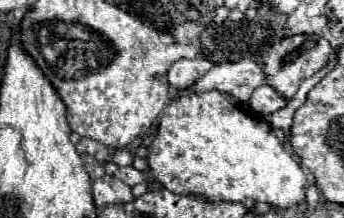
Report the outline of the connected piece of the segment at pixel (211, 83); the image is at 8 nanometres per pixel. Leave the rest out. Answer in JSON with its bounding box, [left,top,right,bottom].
[190,58,264,102]

